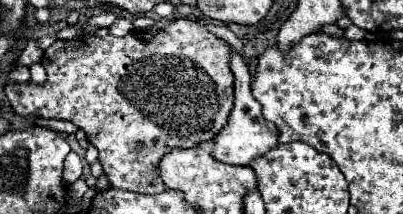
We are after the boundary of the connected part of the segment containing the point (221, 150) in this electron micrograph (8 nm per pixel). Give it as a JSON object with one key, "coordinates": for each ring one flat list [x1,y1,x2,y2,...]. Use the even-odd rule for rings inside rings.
{"coordinates":[[231,52,231,70,233,70,233,76,235,76,235,106,233,106,233,112,229,116,227,126,215,136,213,156,219,162,225,162,225,164,247,166,255,158,259,158,259,156,263,156,269,150,279,146,279,142,277,142,277,126,273,126,273,122,267,122,263,118,261,104,251,96,251,76,247,72,245,60,237,52]]}

